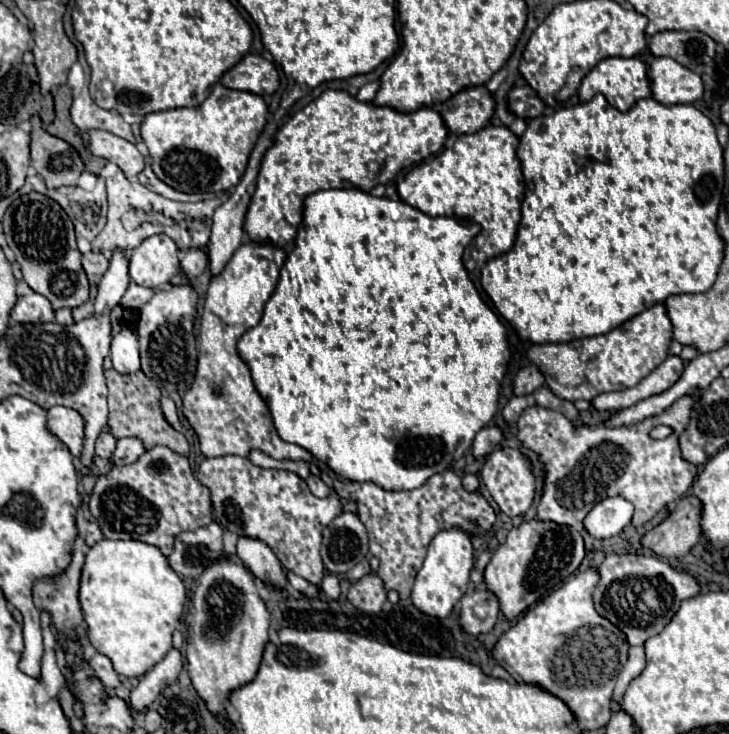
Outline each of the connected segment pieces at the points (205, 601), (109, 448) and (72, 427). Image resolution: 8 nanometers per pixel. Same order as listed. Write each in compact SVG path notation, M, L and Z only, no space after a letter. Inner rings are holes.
M216 559L192 587L192 607L186 615L188 675L210 711L222 715L222 699L254 679L268 641L270 613L258 595L254 575L234 559Z
M104 429L104 431L98 435L98 439L96 439L96 455L98 455L100 459L108 459L114 449L116 449L116 439Z
M56 405L46 411L48 417L48 429L54 433L74 457L80 455L82 451L82 439L84 439L84 419L68 407Z

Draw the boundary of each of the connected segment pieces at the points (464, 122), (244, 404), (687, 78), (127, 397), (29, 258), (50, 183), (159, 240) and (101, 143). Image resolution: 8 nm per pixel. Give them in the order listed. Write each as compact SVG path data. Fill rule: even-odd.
M470 87L444 101L438 111L450 135L476 133L488 123L494 111L494 99L486 87Z
M244 243L228 261L224 271L210 281L204 315L198 335L198 365L192 387L182 399L182 413L198 435L200 451L204 457L240 455L248 457L250 451L260 449L274 459L312 459L300 445L286 443L274 429L266 401L258 395L250 371L236 353L238 339L260 323L264 303L272 295L286 251L274 245Z
M658 57L648 69L654 99L664 105L694 103L704 93L704 83L698 73L676 63L670 57Z
M106 371L106 385L108 385L108 405L110 405L110 417L108 417L108 429L116 439L122 437L138 437L144 443L144 449L150 451L156 445L166 445L174 453L188 457L190 445L186 437L178 431L174 431L162 413L162 393L160 389L142 373L138 371L134 375L120 375L118 371Z
M40 193L22 195L6 209L2 227L6 243L14 251L14 257L20 265L22 279L32 291L44 295L52 303L54 311L62 307L74 309L86 303L88 279L80 265L82 255L76 247L74 225L56 201Z
M38 117L32 121L30 141L30 165L44 179L48 189L76 185L84 163L76 149L66 141L52 137L40 123Z
M152 235L132 251L128 269L138 285L158 289L180 269L178 247L168 235Z
M98 129L84 133L84 137L88 141L88 149L96 157L116 163L124 171L126 177L134 177L144 169L144 157L140 155L140 151L136 149L134 143L130 143L122 137L116 137L112 133L98 131Z

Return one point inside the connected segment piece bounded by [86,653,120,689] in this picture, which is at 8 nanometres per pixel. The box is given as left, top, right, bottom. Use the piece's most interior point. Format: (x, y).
(100, 665)

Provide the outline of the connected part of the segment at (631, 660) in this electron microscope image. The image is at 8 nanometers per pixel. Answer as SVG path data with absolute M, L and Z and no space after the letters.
M630 647L626 665L622 667L622 673L618 675L618 681L616 681L616 687L614 687L614 693L612 693L612 703L610 703L612 713L618 713L620 701L622 701L622 695L624 695L628 683L642 673L644 665L646 665L646 661L644 661L644 647Z

